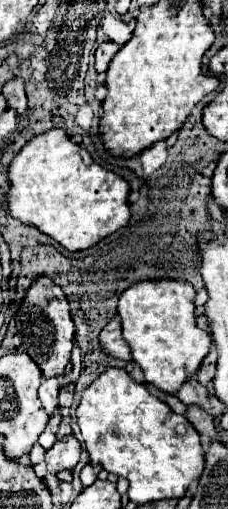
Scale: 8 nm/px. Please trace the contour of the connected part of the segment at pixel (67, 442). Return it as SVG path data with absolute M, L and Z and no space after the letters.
M67 435L65 439L57 439L51 449L45 453L45 463L51 473L59 473L61 469L73 469L79 461L79 441L75 435Z

